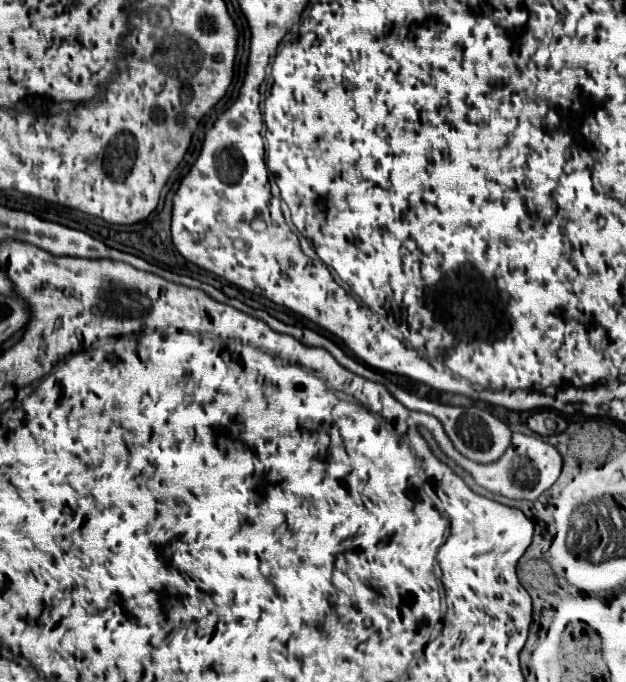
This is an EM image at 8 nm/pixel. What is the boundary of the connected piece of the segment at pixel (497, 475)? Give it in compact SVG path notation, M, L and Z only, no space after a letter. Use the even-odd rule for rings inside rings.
M424 414L424 428L428 428L432 432L432 436L436 438L436 442L440 444L440 450L450 456L456 464L460 464L464 470L468 470L474 480L478 484L482 484L486 490L492 490L492 492L498 492L506 498L540 498L560 476L562 472L562 456L560 452L538 440L538 438L532 438L532 436L526 436L526 434L514 434L512 436L512 444L510 448L504 452L504 456L492 464L478 464L478 462L472 462L468 458L464 458L454 446L452 442L448 440L448 436L444 434L444 428L440 426L440 420Z

